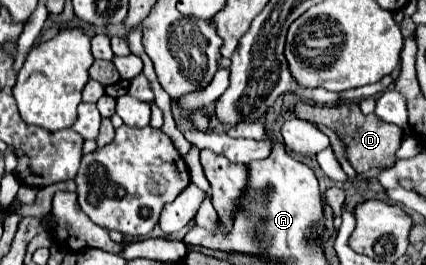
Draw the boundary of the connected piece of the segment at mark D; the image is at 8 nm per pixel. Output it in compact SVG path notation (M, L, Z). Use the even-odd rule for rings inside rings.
M355 101L339 103L335 107L313 107L313 105L307 105L307 103L299 103L295 107L295 115L299 119L311 121L311 123L323 123L329 129L333 129L341 137L341 141L347 145L347 159L351 161L351 165L357 173L369 171L373 167L389 169L397 161L395 153L397 153L397 149L401 147L401 141L403 141L401 127L381 121L375 113L363 115Z

